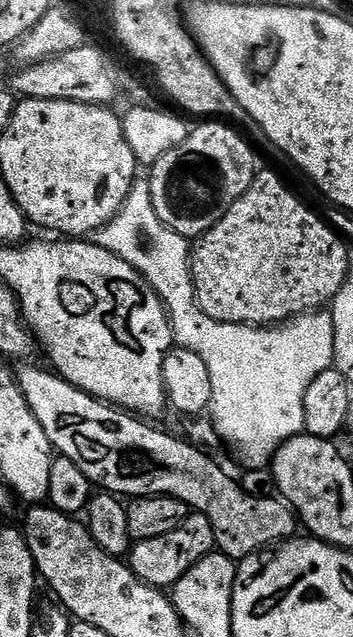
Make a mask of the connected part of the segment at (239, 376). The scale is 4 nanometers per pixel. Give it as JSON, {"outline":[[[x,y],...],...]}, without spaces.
{"outline":[[[137,179],[132,183],[124,206],[119,215],[109,223],[96,230],[96,244],[106,247],[114,255],[126,259],[130,267],[137,269],[146,280],[156,288],[164,308],[168,311],[168,322],[172,324],[172,339],[179,348],[194,351],[206,363],[210,374],[212,403],[210,417],[216,426],[221,442],[228,444],[234,460],[240,464],[241,470],[266,469],[272,464],[272,457],[282,443],[305,432],[304,400],[306,390],[322,371],[333,368],[334,355],[334,323],[328,311],[301,313],[299,317],[291,317],[279,325],[261,327],[259,325],[239,325],[238,323],[222,323],[210,319],[206,311],[196,301],[196,288],[192,282],[192,259],[190,256],[189,238],[175,233],[162,219],[158,219],[158,211],[154,211],[152,186],[147,180]]]}

